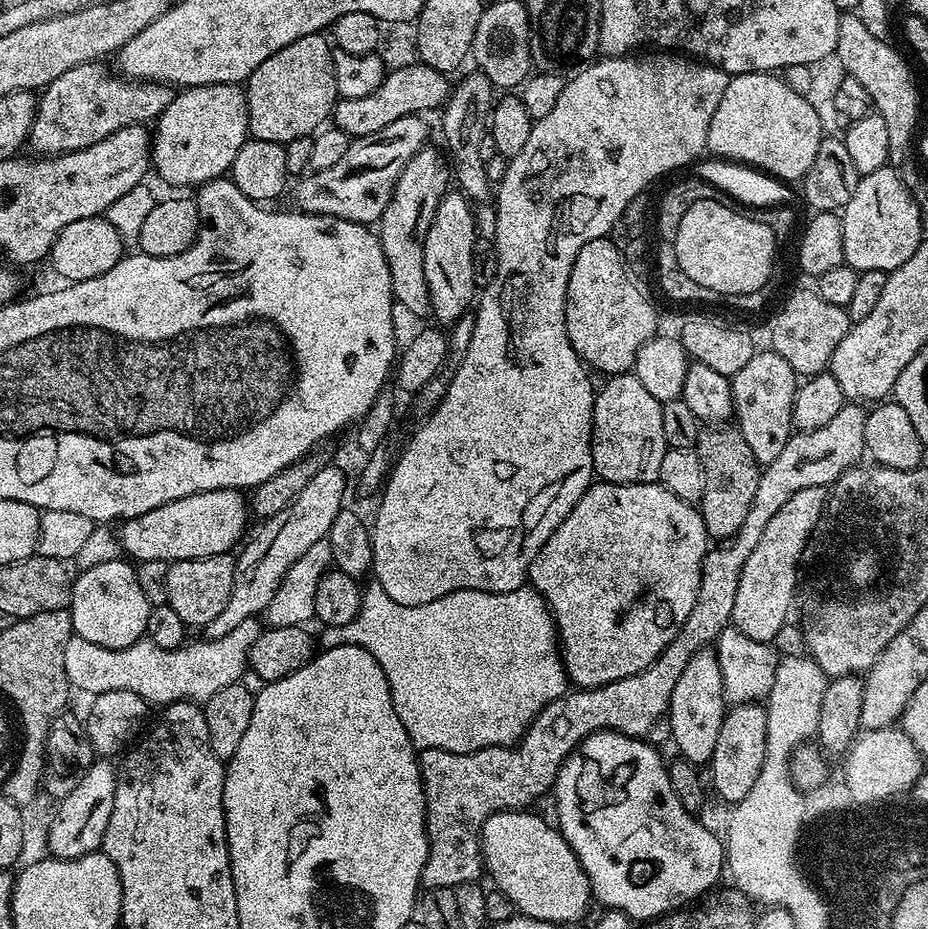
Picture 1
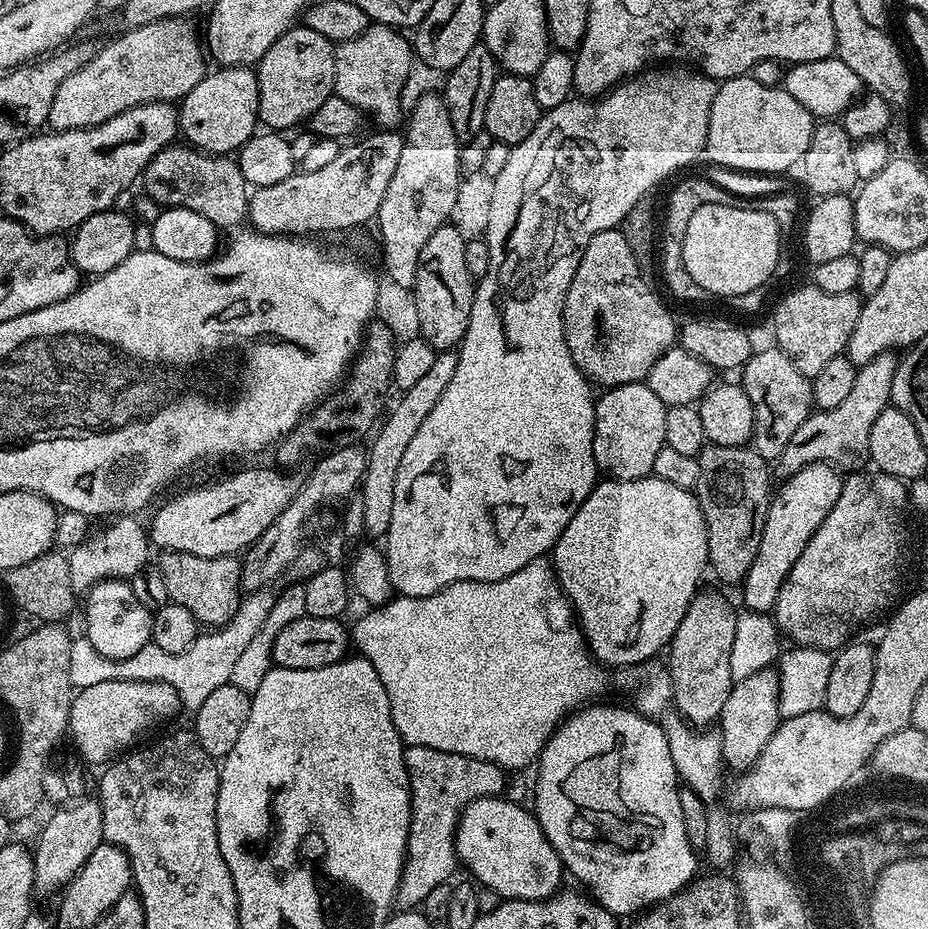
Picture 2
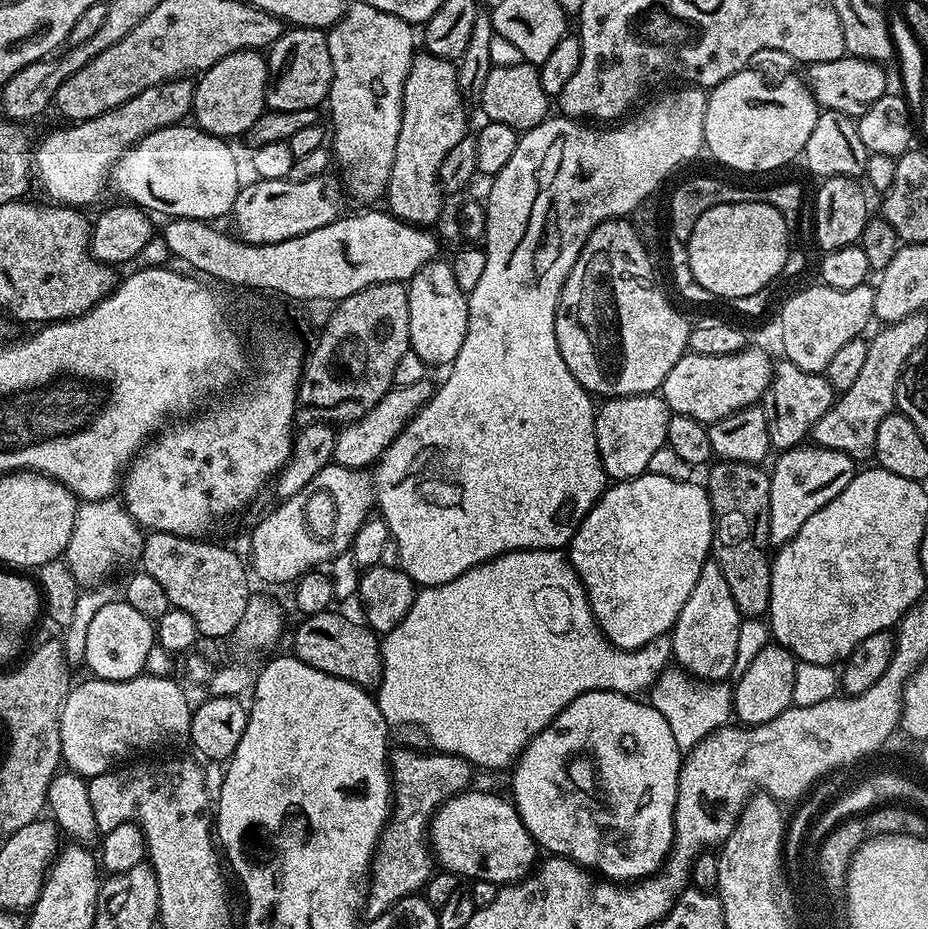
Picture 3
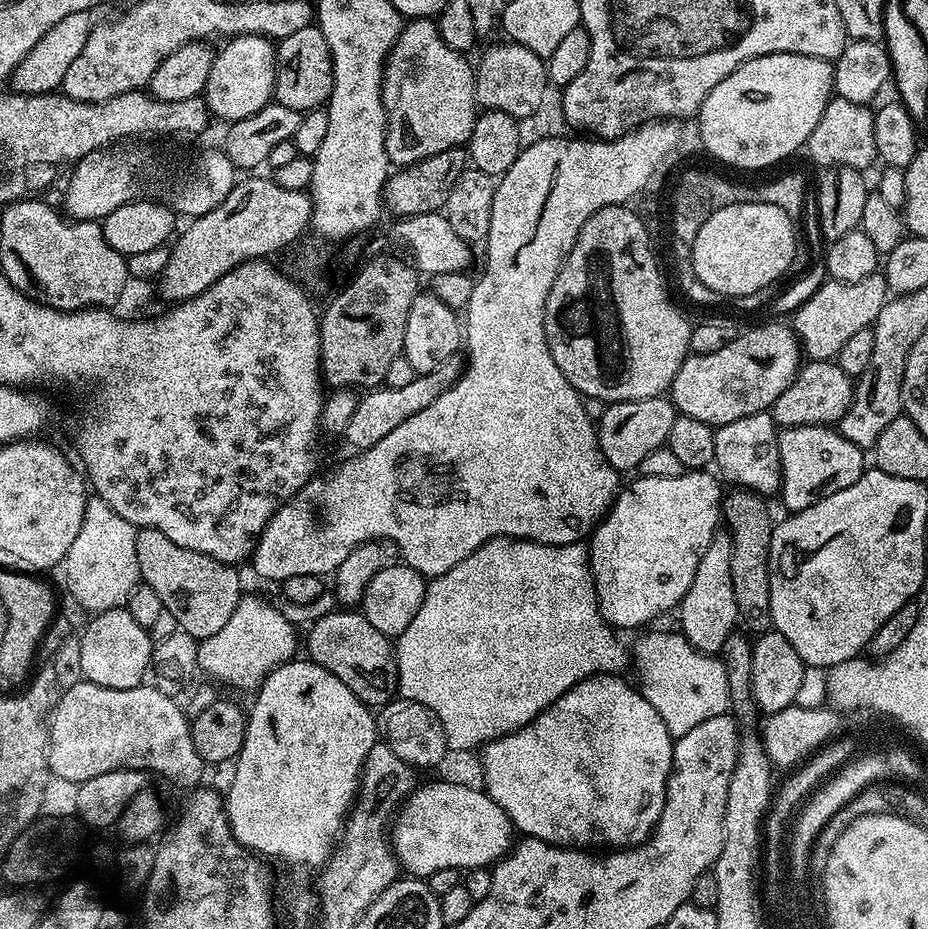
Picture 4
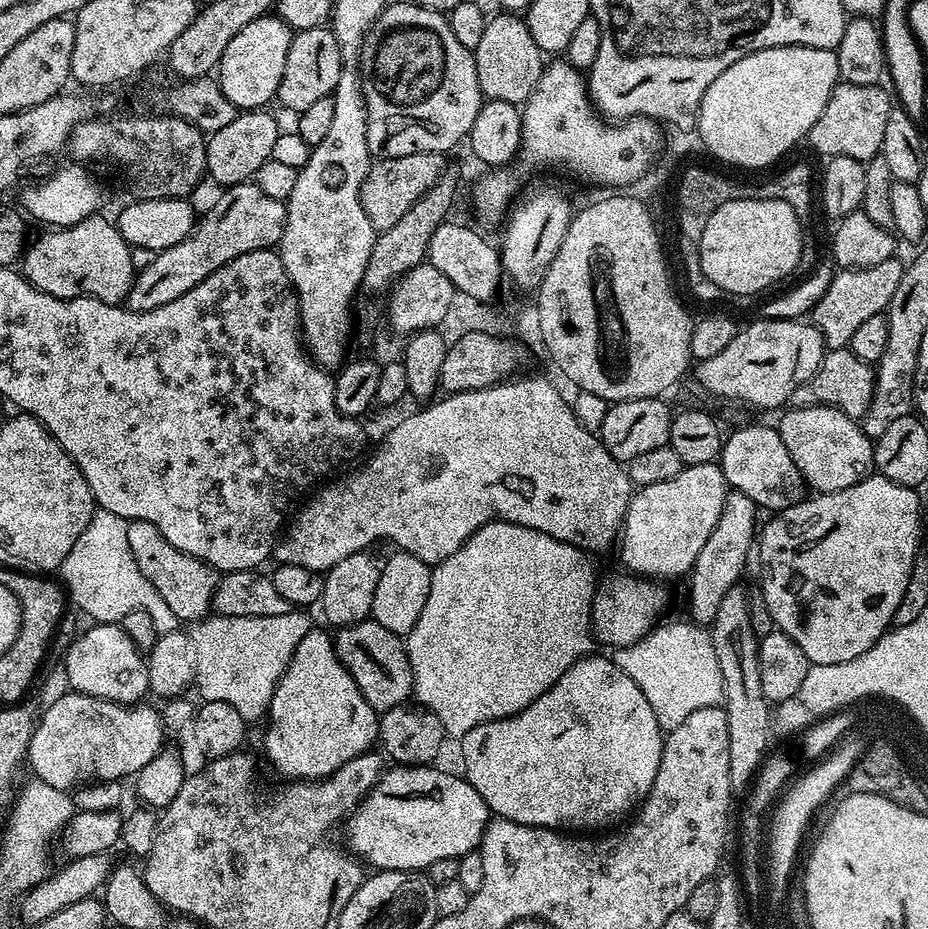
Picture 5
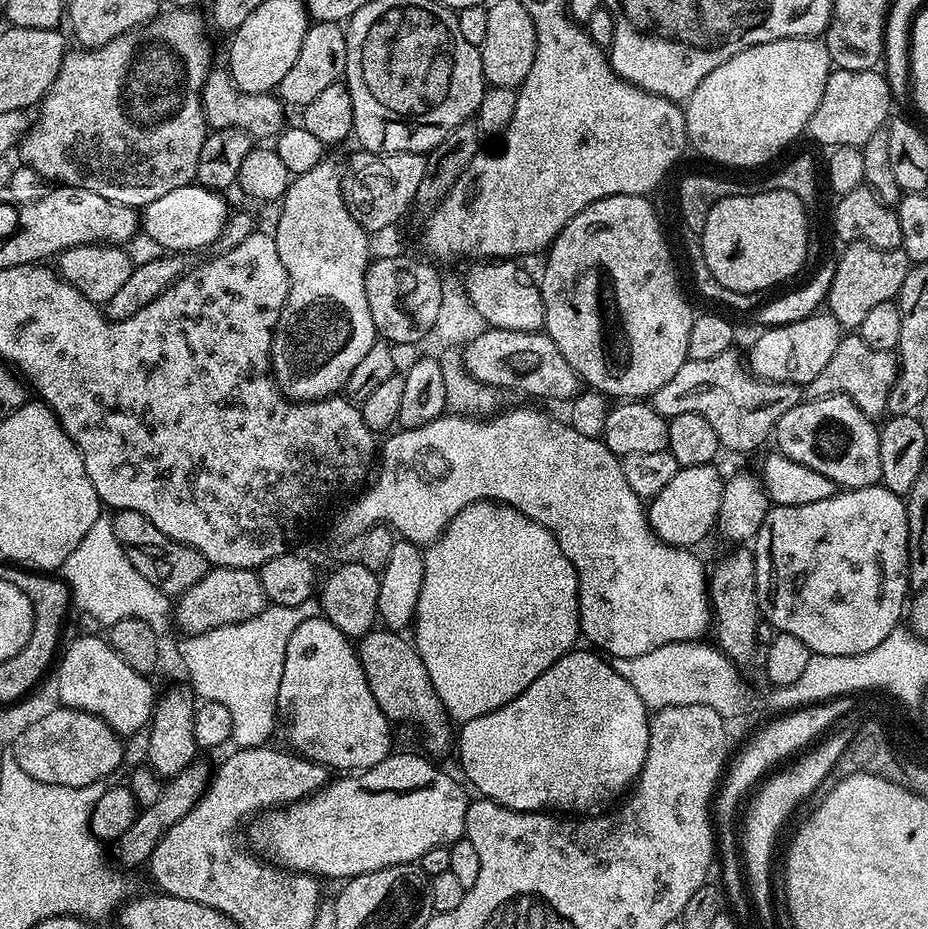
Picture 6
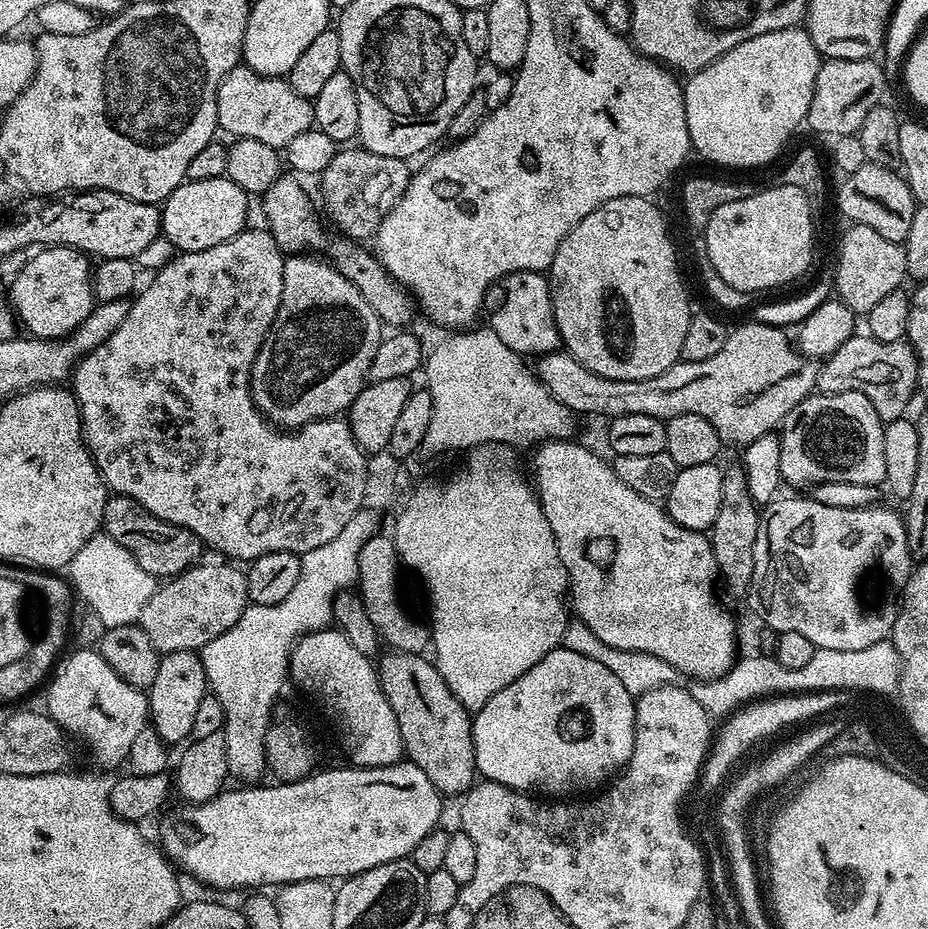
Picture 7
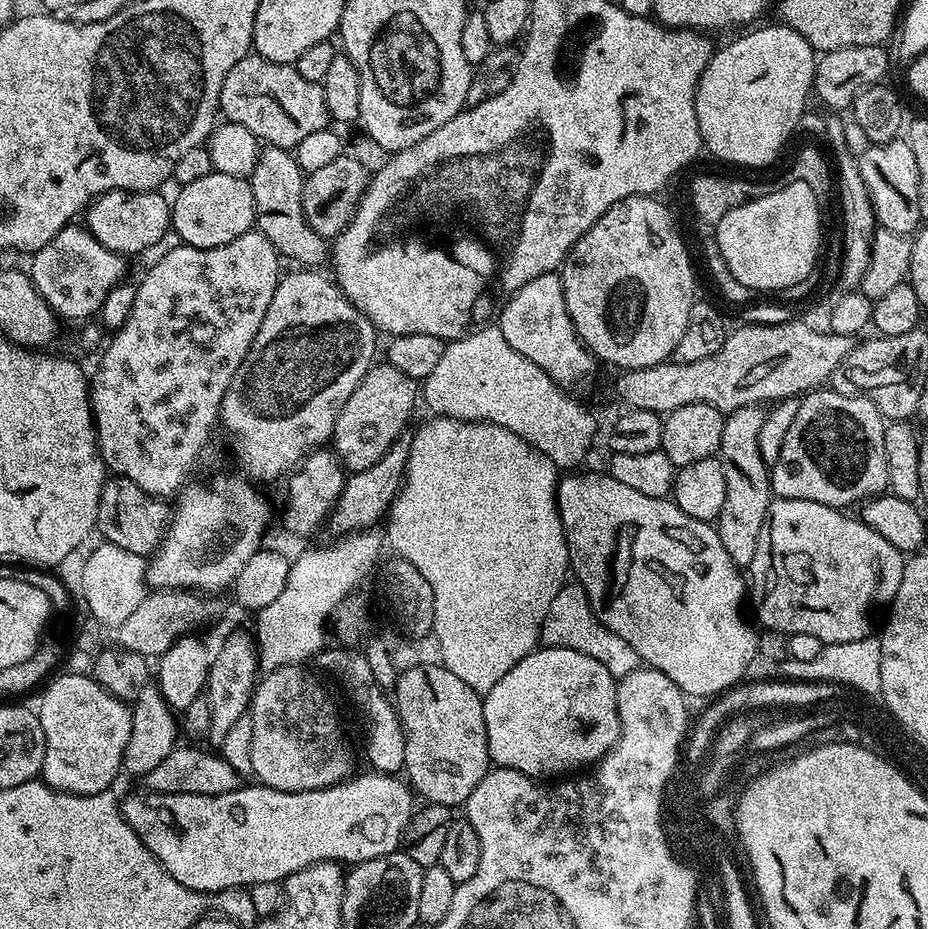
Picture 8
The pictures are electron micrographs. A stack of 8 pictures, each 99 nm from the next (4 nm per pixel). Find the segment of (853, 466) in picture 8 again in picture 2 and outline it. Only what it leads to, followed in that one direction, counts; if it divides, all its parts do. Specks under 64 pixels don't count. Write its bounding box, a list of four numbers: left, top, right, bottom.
[742,464,845,613]

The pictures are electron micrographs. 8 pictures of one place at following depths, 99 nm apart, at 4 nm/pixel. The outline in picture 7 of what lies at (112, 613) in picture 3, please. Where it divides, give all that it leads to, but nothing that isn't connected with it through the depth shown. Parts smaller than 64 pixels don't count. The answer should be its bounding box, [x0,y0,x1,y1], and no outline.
[47,648,149,770]

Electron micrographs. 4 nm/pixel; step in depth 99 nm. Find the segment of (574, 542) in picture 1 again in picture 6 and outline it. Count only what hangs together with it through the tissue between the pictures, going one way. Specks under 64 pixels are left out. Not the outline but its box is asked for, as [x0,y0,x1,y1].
[647,464,725,549]

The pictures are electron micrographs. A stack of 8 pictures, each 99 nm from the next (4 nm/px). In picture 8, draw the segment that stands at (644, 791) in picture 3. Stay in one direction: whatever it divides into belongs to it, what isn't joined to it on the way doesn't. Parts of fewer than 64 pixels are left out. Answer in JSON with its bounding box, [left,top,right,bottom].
[483,647,620,778]

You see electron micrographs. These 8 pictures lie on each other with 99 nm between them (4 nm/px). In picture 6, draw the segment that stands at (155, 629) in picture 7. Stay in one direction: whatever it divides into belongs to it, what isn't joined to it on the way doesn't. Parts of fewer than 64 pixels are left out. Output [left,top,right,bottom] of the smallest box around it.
[174,567,268,635]

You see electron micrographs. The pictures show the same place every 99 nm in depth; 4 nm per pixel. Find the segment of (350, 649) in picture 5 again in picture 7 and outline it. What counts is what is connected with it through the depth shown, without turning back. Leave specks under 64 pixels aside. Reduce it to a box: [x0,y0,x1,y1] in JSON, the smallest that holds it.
[378,650,478,797]

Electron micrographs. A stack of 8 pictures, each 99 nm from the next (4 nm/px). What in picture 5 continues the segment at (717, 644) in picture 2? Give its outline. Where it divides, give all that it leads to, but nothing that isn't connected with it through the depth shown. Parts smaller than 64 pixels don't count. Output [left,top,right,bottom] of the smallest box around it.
[686,490,758,626]

